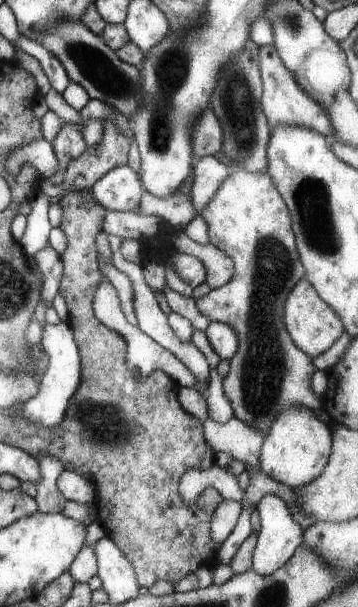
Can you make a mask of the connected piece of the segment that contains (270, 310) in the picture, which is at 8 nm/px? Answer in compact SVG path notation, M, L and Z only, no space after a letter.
M236 169L214 193L210 202L198 213L206 221L210 244L224 250L236 263L236 275L229 284L212 288L208 295L194 299L201 315L210 322L225 322L239 335L239 349L229 361L230 370L223 379L223 391L233 408L234 417L249 427L268 434L277 418L289 408L303 406L307 409L323 409L323 401L310 390L309 382L316 370L311 357L293 343L289 331L282 322L285 302L293 288L305 278L305 267L297 251L296 235L289 207L273 178L267 172L250 172Z

